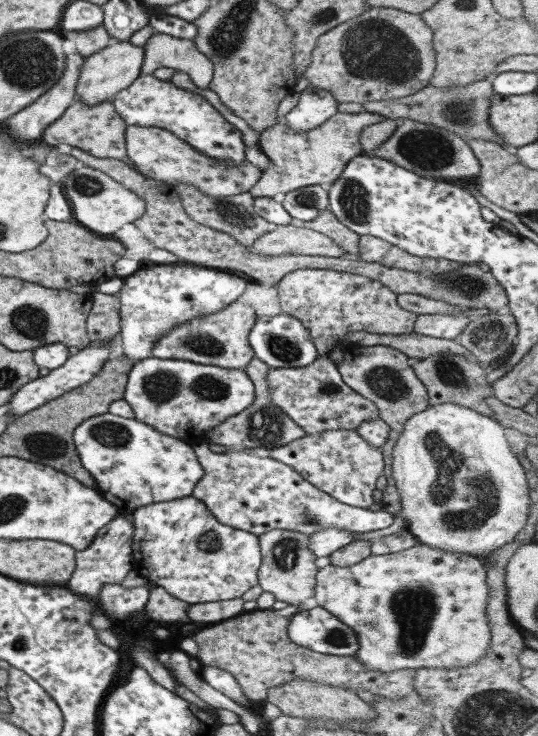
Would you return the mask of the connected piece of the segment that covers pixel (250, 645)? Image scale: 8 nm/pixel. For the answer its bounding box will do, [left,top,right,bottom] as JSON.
[193,609,416,703]

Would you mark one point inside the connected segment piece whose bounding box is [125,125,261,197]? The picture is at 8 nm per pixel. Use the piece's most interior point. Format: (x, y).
(155, 153)

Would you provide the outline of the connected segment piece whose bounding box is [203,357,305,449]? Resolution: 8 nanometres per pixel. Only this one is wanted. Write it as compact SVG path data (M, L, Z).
M251 357L251 360L245 365L243 370L254 385L255 399L251 402L251 406L247 406L239 414L235 414L235 416L223 420L219 426L213 426L211 430L207 430L204 433L205 438L203 440L207 444L212 443L224 447L274 449L302 438L305 435L304 430L297 426L297 423L293 422L285 412L281 412L281 409L277 408L277 406L270 404L269 386L265 382L267 371L269 371L268 366L263 364L258 358Z

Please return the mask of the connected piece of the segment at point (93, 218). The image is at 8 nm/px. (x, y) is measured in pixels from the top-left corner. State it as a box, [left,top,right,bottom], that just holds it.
[62,167,145,237]

